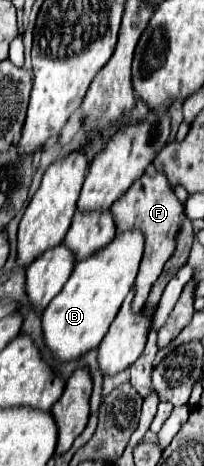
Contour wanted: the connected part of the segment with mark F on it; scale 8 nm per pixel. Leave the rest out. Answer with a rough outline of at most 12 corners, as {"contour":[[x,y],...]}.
{"contour":[[144,173],[112,205],[118,231],[146,237],[132,309],[176,249],[184,205],[166,173]]}

